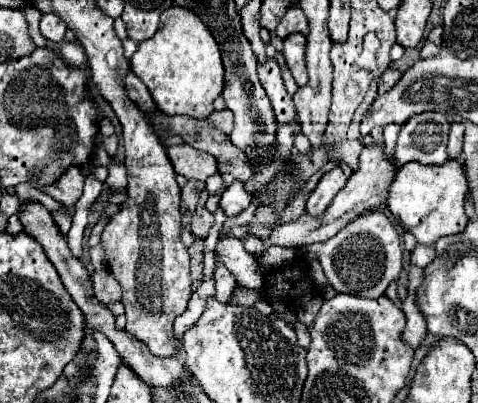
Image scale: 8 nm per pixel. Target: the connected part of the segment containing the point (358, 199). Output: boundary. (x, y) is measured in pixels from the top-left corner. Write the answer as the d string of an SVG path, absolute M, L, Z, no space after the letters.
M374 144L370 148L364 148L362 156L360 156L360 168L358 172L354 172L350 178L348 178L348 184L332 198L330 206L326 208L326 212L316 218L312 214L302 214L302 218L298 220L292 220L292 222L280 222L280 224L274 224L270 236L264 240L264 246L262 250L258 252L264 254L270 246L282 246L282 248L302 248L302 246L308 246L308 244L314 244L314 242L324 242L328 238L332 238L338 230L342 230L348 222L352 222L356 216L362 216L366 212L372 212L376 210L378 206L386 204L386 198L388 198L388 188L390 188L390 182L392 178L396 176L394 172L394 166L384 158L384 146L382 144Z

